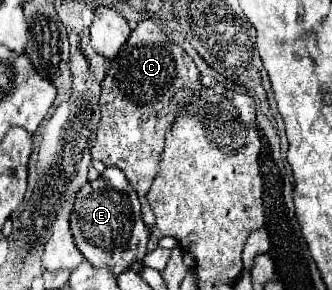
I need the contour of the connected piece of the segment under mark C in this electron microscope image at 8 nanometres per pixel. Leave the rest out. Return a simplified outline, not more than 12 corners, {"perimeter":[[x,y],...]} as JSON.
{"perimeter":[[149,18],[111,60],[91,156],[145,194],[195,62]]}

